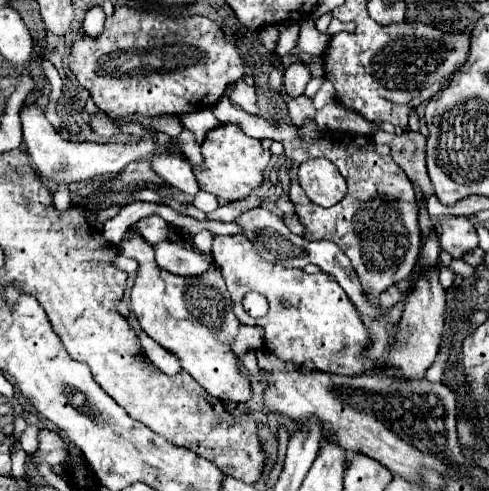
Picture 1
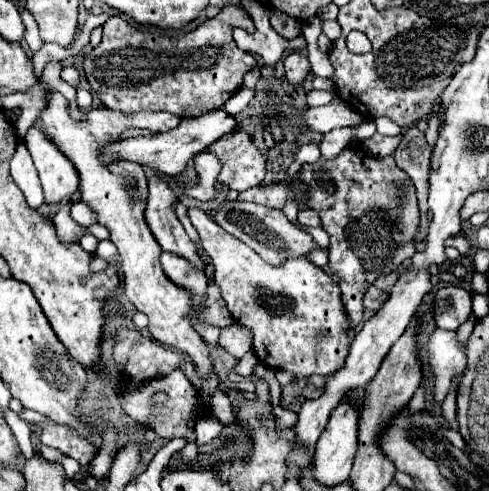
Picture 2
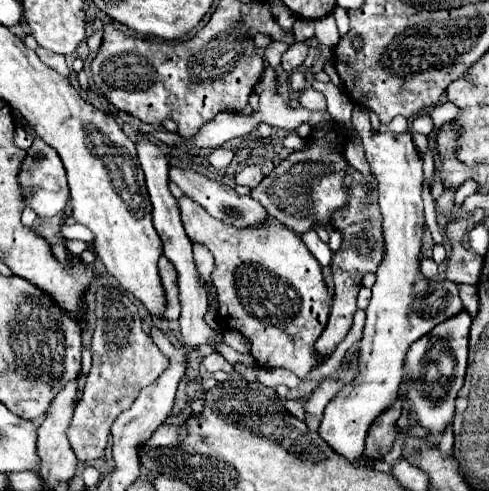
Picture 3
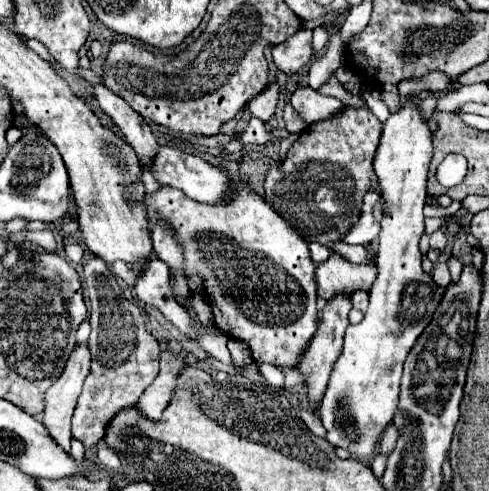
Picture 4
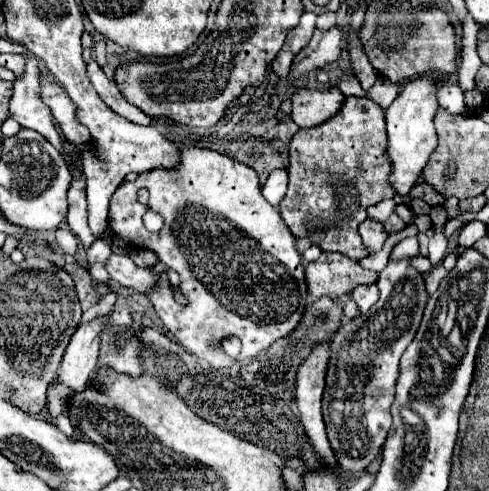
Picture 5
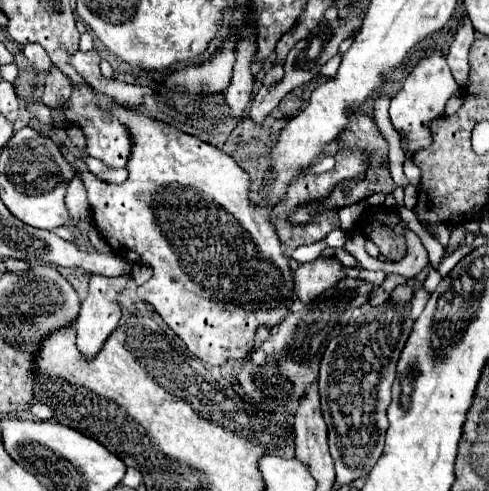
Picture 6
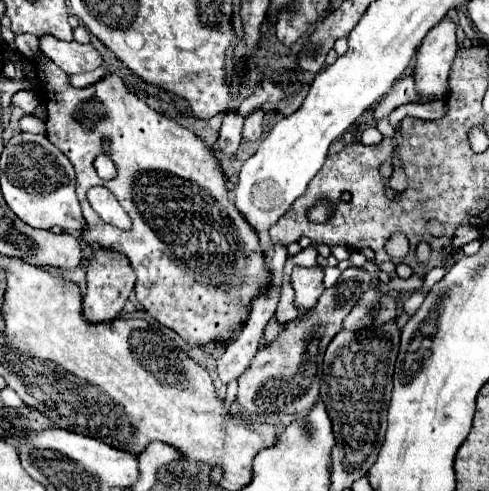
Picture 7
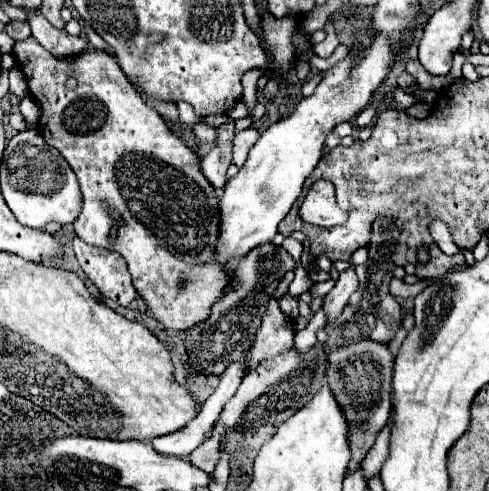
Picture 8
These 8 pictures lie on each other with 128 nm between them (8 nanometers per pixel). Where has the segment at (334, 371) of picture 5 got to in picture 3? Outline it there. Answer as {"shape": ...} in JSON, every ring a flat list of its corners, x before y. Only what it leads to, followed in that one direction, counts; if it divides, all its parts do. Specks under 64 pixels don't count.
{"shape":[[360,106,353,109,351,117,353,126,361,138,366,160,370,164,372,174,378,182,378,206,382,212,382,232,384,232,384,258,376,272,376,284,372,286,372,298,366,308,366,324,364,334,356,350,358,368,356,378,350,384,344,384,338,394,326,404,324,418,318,428,318,434,344,458,354,462,358,456,364,454,366,448,366,436,370,426,380,418,388,408,394,406,398,400,398,390,402,384,402,366,404,356,418,338,428,334,436,324,448,320,448,316,454,316,462,308,458,288,456,284,442,284,436,280,428,280,420,272,420,248,422,248,422,234,424,234,424,206,422,206,422,154,418,152,416,144,412,142,412,134,406,130,402,134,396,132,371,133,371,123,368,111]]}

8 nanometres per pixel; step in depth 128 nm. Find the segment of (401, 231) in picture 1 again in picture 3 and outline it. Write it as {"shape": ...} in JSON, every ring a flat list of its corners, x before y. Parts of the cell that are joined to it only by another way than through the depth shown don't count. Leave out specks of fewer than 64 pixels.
{"shape":[[354,170,352,176,354,176,352,204,348,208,344,208,344,212,336,212,336,220,332,220,332,224,336,224,336,230,340,230,342,236,344,236,344,244,332,256,332,276,334,276,332,310,330,310,330,318,328,318,328,324,326,324,324,332,320,334,320,338,314,344,318,356,322,356,322,358,328,358,334,352,334,348,342,342,342,338,348,334,348,330,352,326,352,314,358,310,356,308,356,296,358,296,358,290,362,286,362,276,366,272,376,272,376,268,382,260,382,254,384,254,380,212,378,212,378,204,376,204,376,182,372,182,374,202,372,202,370,208,364,208,366,180,362,178,362,174,358,170]]}

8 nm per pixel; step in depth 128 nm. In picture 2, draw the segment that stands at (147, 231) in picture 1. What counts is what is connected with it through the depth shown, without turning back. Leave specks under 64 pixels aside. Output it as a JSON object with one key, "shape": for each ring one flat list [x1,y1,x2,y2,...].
{"shape":[[150,176,148,178,148,204,146,204,146,222,154,234,154,238,158,240,158,244,162,246,164,252,176,254,184,260,188,260,190,264,194,264,198,270,204,268,204,260,198,256,192,240,188,238,184,226,180,224,178,216,176,216,176,204,178,204,178,196,174,194,174,190,158,176]]}

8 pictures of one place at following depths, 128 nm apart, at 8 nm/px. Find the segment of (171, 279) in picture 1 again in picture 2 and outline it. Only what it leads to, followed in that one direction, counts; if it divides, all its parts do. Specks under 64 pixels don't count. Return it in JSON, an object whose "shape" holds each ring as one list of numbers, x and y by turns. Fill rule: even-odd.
{"shape":[[50,90,46,98,46,106,42,108,38,116,38,126,60,148,60,152,76,166,78,176,80,176,80,186,78,186,80,202,84,202,90,210,96,212,100,226,108,228,110,240,114,242,118,250,118,266,124,276,124,292,128,300,140,312,148,316,150,320,148,330,152,338,188,354,190,360,196,364,196,370,202,378,202,388,210,394,206,386,206,378,210,372,214,372,214,368,212,368,212,362,208,360,208,346,204,344,200,334,192,328,192,324,186,320,186,314,190,312,190,294,184,292,182,288,176,288,164,276,164,270,160,266,162,248,152,236,144,218,144,208,146,208,146,198,148,198,146,174,138,162,116,160,116,162,110,162,108,166,100,162,100,148,110,146,116,140,120,140,120,134,124,130,145,128,151,129,153,133,166,132,170,128,176,128,180,118,168,112,140,112,136,116,124,116,108,108,92,108,84,114,86,114,86,120,74,120,70,116,68,100,60,92],[216,284,208,286,208,308,204,312,204,320,208,324,216,324,220,328,226,328,234,322,224,300,222,300,222,296,220,296,220,290,216,288]]}

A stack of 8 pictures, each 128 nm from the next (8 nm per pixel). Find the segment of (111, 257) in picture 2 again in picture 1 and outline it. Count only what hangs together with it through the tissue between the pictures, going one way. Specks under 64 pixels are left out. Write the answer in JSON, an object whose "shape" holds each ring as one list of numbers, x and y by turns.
{"shape":[[116,254,116,258,114,258,114,266,120,268,120,270,124,270,124,272,128,272,128,274,134,274,136,268,138,268,136,260,130,260,130,258,122,256,122,254]]}

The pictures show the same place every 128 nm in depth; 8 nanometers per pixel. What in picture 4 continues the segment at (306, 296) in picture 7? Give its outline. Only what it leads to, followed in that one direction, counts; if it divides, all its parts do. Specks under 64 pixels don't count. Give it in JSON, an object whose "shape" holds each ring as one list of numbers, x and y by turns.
{"shape":[[336,252,316,266,318,298,324,298,326,302,338,294,350,296,356,290,370,290,374,280,376,280,374,266,352,264]]}

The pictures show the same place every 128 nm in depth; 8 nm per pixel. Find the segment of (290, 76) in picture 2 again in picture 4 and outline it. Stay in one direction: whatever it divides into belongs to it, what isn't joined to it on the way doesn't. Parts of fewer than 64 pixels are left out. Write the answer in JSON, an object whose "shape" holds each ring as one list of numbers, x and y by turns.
{"shape":[[300,28,294,36,290,36,284,44,272,48,274,64,284,74,296,74,302,66,306,66,312,58,312,30]]}

